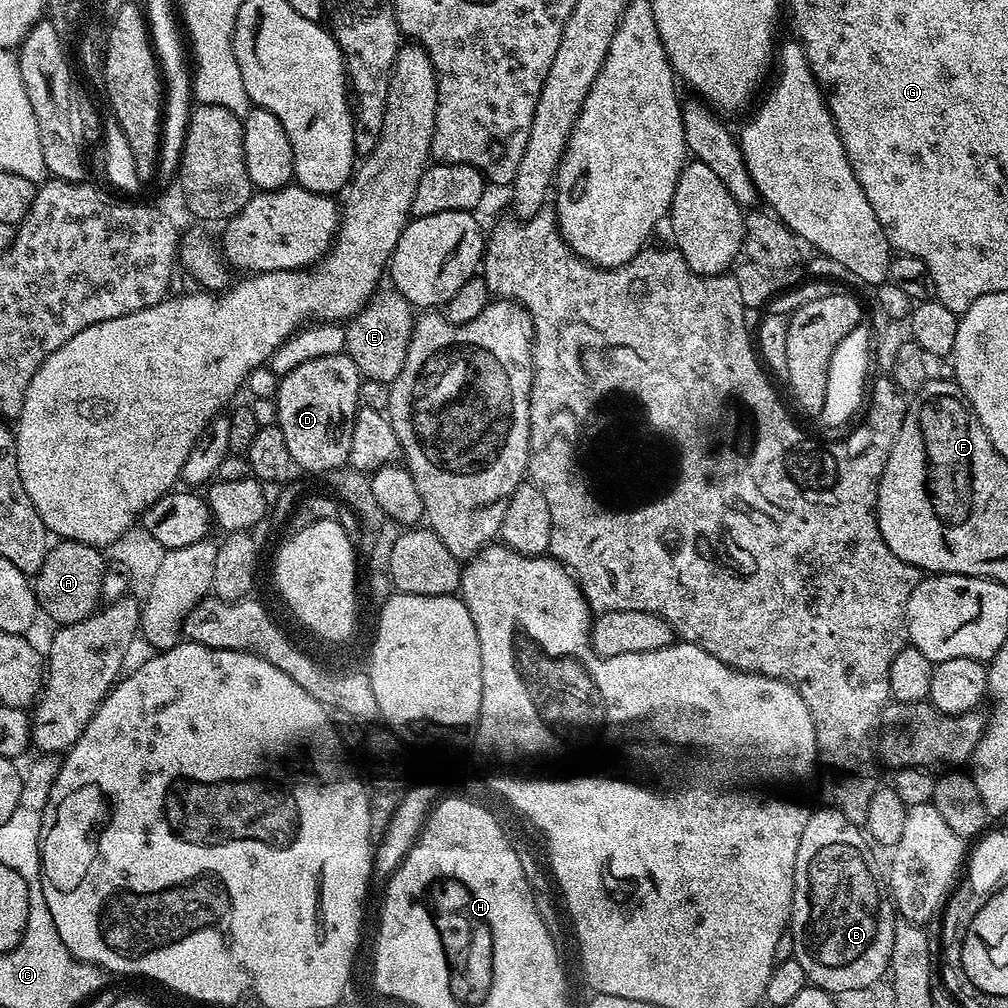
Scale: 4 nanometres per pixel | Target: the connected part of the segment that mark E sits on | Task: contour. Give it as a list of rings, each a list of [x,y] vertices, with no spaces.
[[[395,290],[387,291],[384,294],[380,292],[373,295],[364,305],[363,310],[356,313],[345,325],[345,351],[358,366],[363,379],[391,384],[401,373],[401,368],[405,364],[409,339],[412,336],[416,318],[408,300],[402,298]]]

